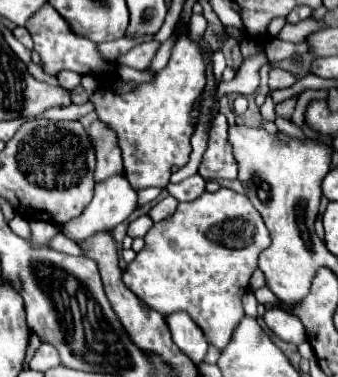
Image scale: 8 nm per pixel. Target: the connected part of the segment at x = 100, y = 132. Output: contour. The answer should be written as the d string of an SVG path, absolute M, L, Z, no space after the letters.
M95 120L89 126L89 136L93 138L97 150L97 168L95 168L95 182L101 182L113 174L123 172L121 150L117 144L117 134L105 122Z

